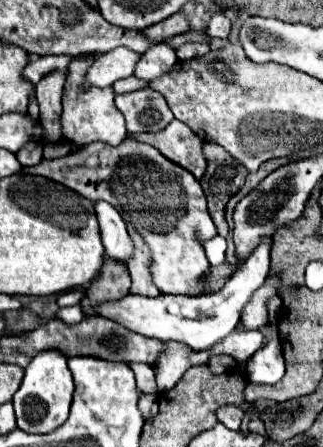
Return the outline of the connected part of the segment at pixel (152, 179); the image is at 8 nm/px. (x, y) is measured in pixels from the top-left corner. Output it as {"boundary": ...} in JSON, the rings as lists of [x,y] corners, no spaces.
{"boundary":[[[125,137],[119,147],[111,147],[107,143],[89,143],[83,147],[83,151],[73,151],[59,159],[49,159],[49,161],[43,159],[39,165],[29,167],[25,171],[31,175],[43,175],[47,179],[53,179],[53,181],[77,191],[85,199],[91,199],[91,201],[103,199],[103,201],[111,203],[129,225],[137,227],[139,235],[149,245],[151,279],[153,279],[153,285],[161,293],[165,293],[165,295],[209,293],[207,291],[207,275],[209,275],[211,265],[207,263],[203,243],[217,235],[217,227],[207,211],[203,189],[201,189],[199,181],[187,169],[183,169],[177,163],[163,157],[155,147],[151,147],[147,143],[139,143],[133,137]]]}

